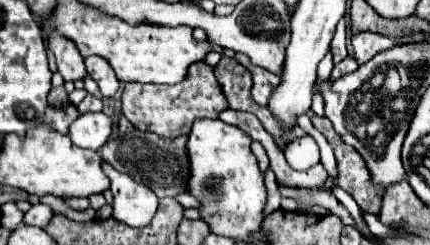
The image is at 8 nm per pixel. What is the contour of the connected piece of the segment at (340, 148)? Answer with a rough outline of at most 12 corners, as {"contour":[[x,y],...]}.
{"contour":[[329,119],[311,123],[335,151],[341,187],[361,211],[379,215],[383,189],[373,185],[363,157],[341,141]]}

